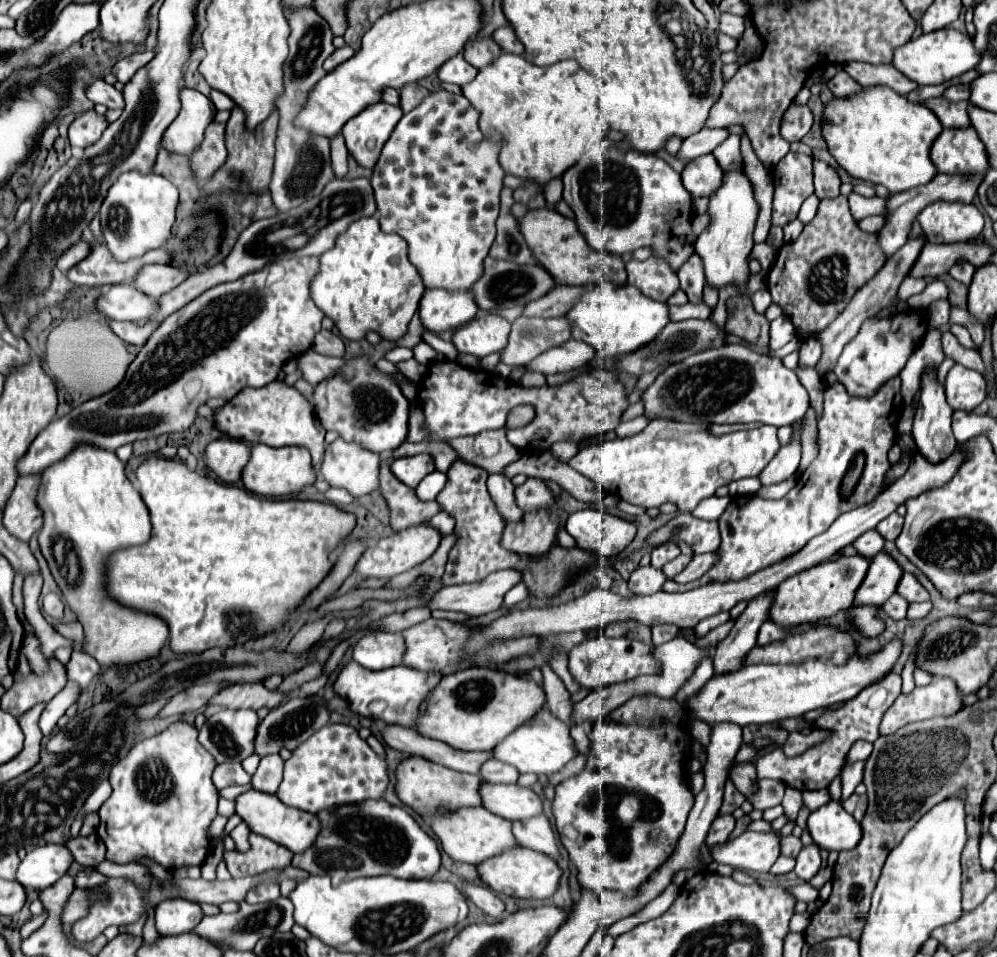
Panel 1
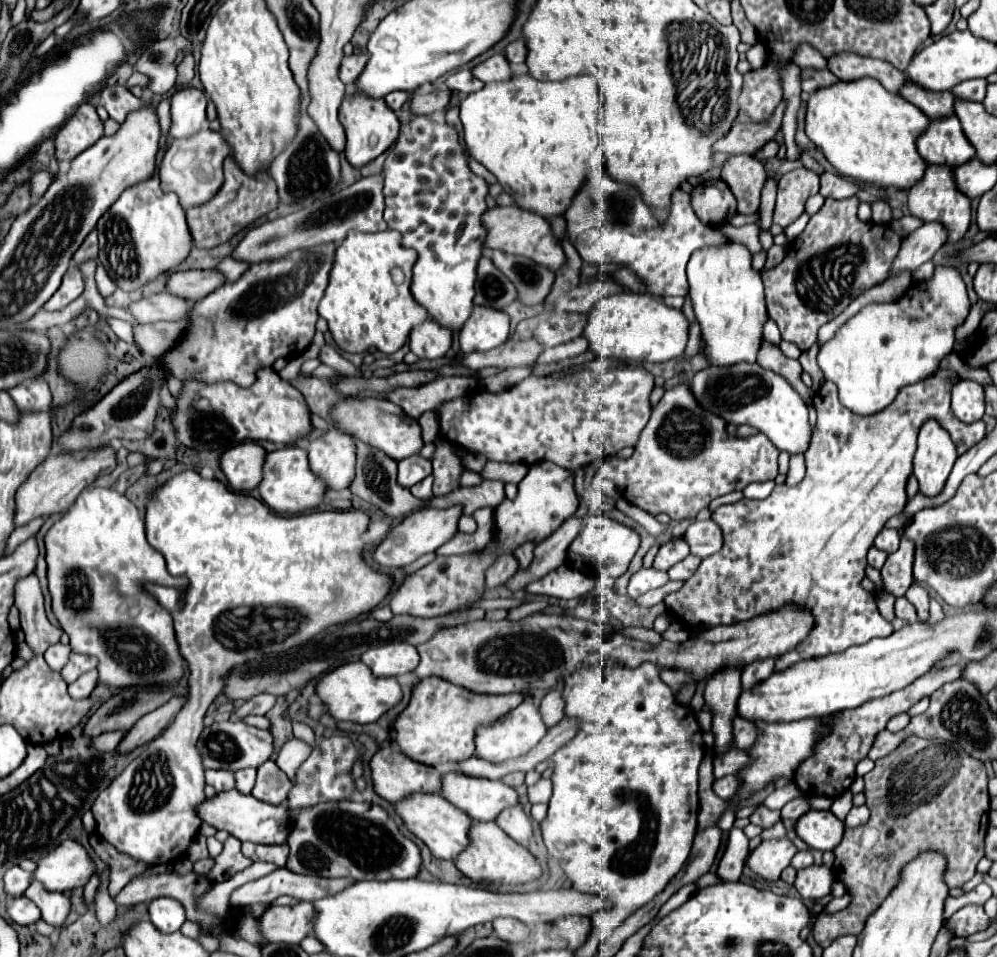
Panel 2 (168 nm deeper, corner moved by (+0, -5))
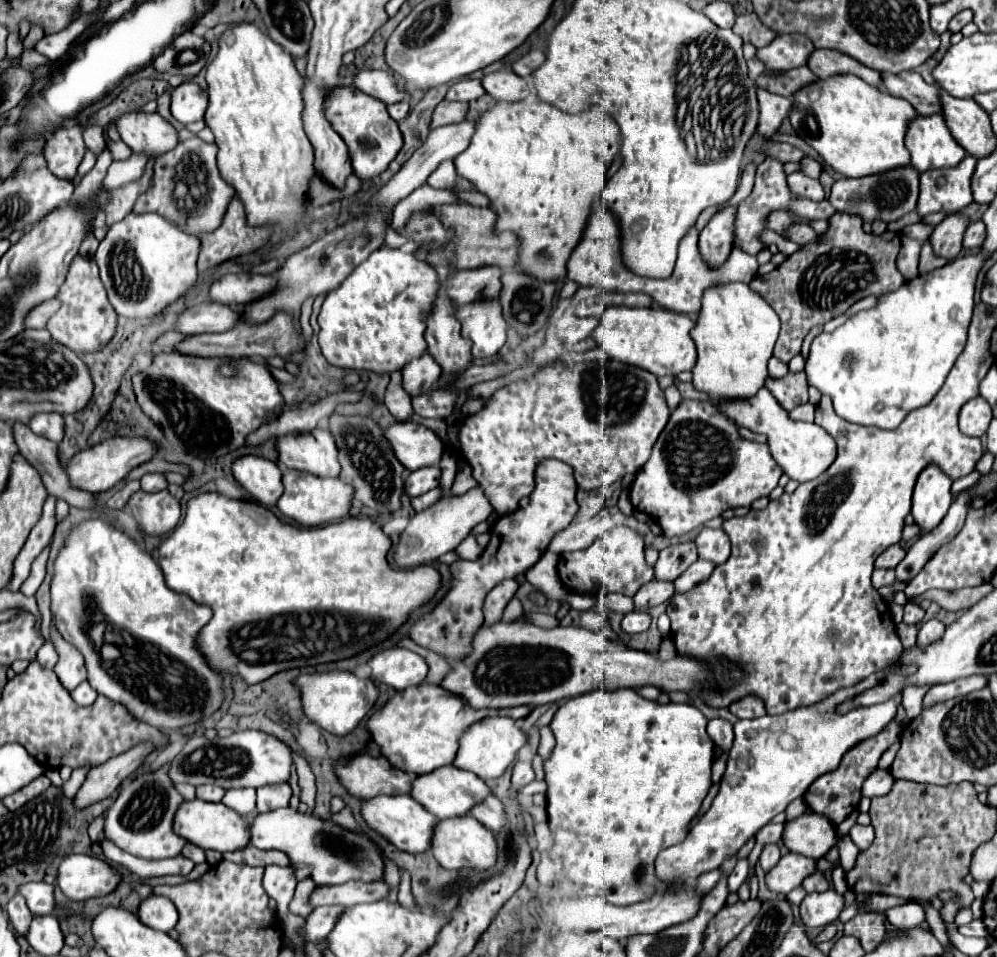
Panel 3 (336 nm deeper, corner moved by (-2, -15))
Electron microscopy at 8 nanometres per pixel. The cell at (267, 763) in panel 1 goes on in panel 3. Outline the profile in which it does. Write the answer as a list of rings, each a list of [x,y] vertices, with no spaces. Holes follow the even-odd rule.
[[[275,783],[257,789],[257,813],[267,813],[279,807],[289,807],[291,787],[287,783]]]

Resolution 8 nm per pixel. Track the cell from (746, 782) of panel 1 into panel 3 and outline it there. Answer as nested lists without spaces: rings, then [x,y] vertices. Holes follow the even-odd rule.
[[[767,843],[761,851],[761,857],[759,857],[759,865],[763,867],[763,871],[769,871],[777,861],[779,861],[781,853],[779,853],[779,845],[777,843]]]

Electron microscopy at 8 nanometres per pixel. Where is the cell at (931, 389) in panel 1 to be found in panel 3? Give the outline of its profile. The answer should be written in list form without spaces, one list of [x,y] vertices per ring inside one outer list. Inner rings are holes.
[[[937,465],[925,467],[917,477],[911,513],[923,533],[931,531],[947,515],[953,501],[951,485],[953,481],[949,479],[949,475],[945,477],[945,471],[941,471]]]

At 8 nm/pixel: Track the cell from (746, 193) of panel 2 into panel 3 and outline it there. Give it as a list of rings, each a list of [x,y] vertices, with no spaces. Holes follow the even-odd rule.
[[[771,211],[767,217],[765,217],[765,227],[777,231],[779,235],[783,233],[783,229],[791,225],[791,219],[787,215],[787,211]]]

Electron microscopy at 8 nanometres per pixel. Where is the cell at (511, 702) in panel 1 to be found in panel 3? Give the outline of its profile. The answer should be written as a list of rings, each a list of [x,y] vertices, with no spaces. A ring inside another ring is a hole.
[[[423,681],[417,687],[397,691],[389,699],[389,703],[369,719],[367,727],[375,743],[381,747],[381,753],[389,759],[389,763],[393,763],[393,767],[409,771],[413,775],[425,775],[453,763],[453,757],[457,757],[459,751],[459,739],[473,723],[497,715],[523,719],[529,713],[531,707],[527,705],[507,709],[473,709],[459,695],[453,695],[439,685]]]

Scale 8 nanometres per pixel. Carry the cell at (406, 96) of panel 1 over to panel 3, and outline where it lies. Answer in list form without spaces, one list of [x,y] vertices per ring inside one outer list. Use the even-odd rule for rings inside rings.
[[[441,101],[435,111],[433,111],[433,119],[431,119],[431,127],[441,127],[441,125],[449,125],[449,123],[459,123],[461,119],[465,119],[467,113],[467,103],[457,103],[457,101]]]

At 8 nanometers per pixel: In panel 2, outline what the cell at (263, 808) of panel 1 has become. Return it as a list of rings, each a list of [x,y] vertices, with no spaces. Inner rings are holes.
[[[225,791],[217,793],[211,799],[205,799],[195,807],[195,813],[199,819],[217,831],[227,831],[231,837],[237,837],[239,841],[251,841],[251,843],[263,843],[263,845],[281,845],[287,841],[287,817],[289,809],[285,805],[267,805],[257,801],[253,795],[243,795],[239,791]]]

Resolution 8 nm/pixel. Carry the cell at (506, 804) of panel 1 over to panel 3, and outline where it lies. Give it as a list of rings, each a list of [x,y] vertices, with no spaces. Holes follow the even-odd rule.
[[[455,765],[449,767],[441,767],[429,775],[421,775],[415,779],[413,783],[413,791],[411,797],[417,799],[421,805],[429,807],[429,813],[433,813],[437,819],[451,819],[451,817],[465,817],[471,815],[471,809],[477,807],[477,803],[485,801],[491,795],[489,785],[463,769],[457,769]]]

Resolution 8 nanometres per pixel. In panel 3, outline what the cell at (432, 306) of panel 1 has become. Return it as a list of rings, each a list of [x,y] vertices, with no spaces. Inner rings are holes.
[[[425,351],[421,357],[409,361],[403,367],[403,389],[415,397],[425,391],[429,391],[441,377],[439,363],[433,361],[429,351]]]

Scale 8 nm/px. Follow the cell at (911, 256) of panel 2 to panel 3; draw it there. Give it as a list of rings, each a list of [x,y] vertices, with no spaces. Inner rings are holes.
[[[961,213],[947,215],[931,233],[929,243],[933,253],[943,259],[955,259],[963,251],[963,233],[969,225],[969,219]]]

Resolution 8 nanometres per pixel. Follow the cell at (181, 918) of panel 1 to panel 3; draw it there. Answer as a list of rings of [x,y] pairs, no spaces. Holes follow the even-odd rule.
[[[151,895],[139,905],[139,919],[151,929],[169,933],[177,925],[177,909],[171,903],[171,899]]]

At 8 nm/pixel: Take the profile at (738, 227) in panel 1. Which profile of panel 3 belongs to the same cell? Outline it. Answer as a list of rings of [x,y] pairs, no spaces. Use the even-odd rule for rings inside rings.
[[[725,283],[711,287],[701,297],[701,311],[697,323],[691,331],[691,337],[697,345],[697,365],[693,367],[693,385],[699,391],[705,391],[711,401],[723,399],[747,399],[753,397],[767,379],[767,361],[773,355],[773,345],[779,335],[777,313],[757,295],[747,283]]]

